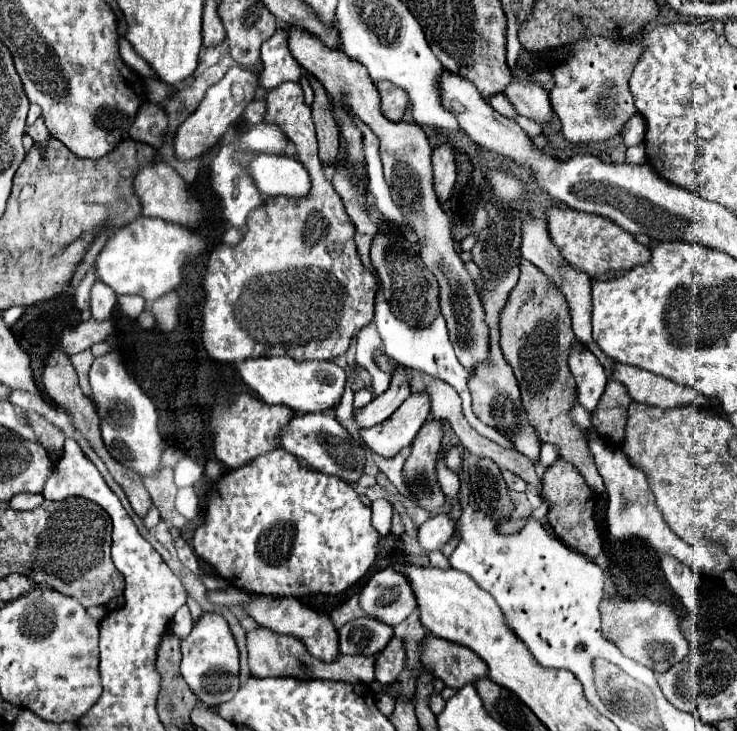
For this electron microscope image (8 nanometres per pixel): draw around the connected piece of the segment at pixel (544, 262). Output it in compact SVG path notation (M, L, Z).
M527 215L523 219L523 227L521 227L521 255L531 261L535 267L539 267L547 277L551 277L551 281L561 289L561 293L565 295L567 303L569 303L569 311L571 311L571 319L573 319L573 331L577 335L579 341L583 341L583 345L597 355L597 359L603 363L603 367L609 371L611 361L605 359L605 355L597 349L597 345L593 345L593 337L591 337L591 325L589 325L589 313L591 313L591 297L589 297L589 289L591 289L591 279L585 277L583 273L573 271L573 267L561 259L561 255L557 253L557 247L549 241L549 233L547 233L547 225L543 219L531 217Z

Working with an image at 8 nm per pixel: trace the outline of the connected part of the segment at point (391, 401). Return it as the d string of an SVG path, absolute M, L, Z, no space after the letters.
M397 367L393 371L393 377L391 377L391 387L377 399L373 399L369 405L361 407L357 411L357 421L361 427L373 427L377 423L383 423L387 417L391 417L397 407L411 395L411 389L409 389L409 377L407 377L407 371L403 367Z

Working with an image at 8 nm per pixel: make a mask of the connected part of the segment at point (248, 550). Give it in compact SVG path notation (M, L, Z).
M275 449L241 469L221 477L207 503L203 525L193 535L193 551L223 579L257 595L305 597L315 593L337 595L359 581L377 557L379 533L371 525L371 507L339 477L301 465L291 453Z

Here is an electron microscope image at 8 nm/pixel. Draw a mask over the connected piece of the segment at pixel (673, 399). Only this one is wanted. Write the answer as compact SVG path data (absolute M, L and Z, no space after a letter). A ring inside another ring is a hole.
M613 363L611 365L611 379L627 385L627 391L631 393L633 401L649 403L657 407L675 407L683 403L693 403L701 407L703 403L709 403L699 391L687 385L677 385L665 377L659 377L655 373L649 373L645 369L625 365L625 363Z

